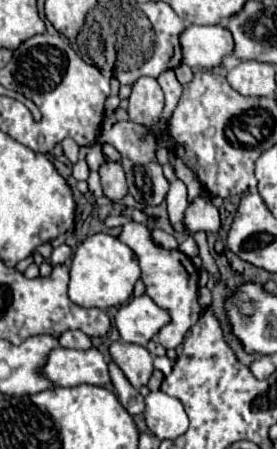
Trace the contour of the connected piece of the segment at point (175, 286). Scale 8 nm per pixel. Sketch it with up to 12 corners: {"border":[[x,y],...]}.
{"border":[[143,223],[119,239],[141,265],[147,295],[171,315],[159,343],[175,349],[203,313],[199,271],[161,249]]}

